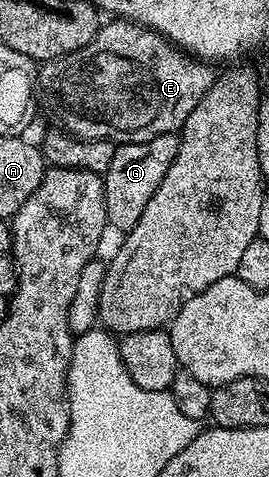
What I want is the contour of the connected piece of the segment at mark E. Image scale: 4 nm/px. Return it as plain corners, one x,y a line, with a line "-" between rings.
109,20
83,48
44,63
37,72
36,89
40,101
45,101
46,108
73,137
124,144
180,131
187,116
195,112
195,104
211,88
214,77
212,65
175,48
162,34
128,20

